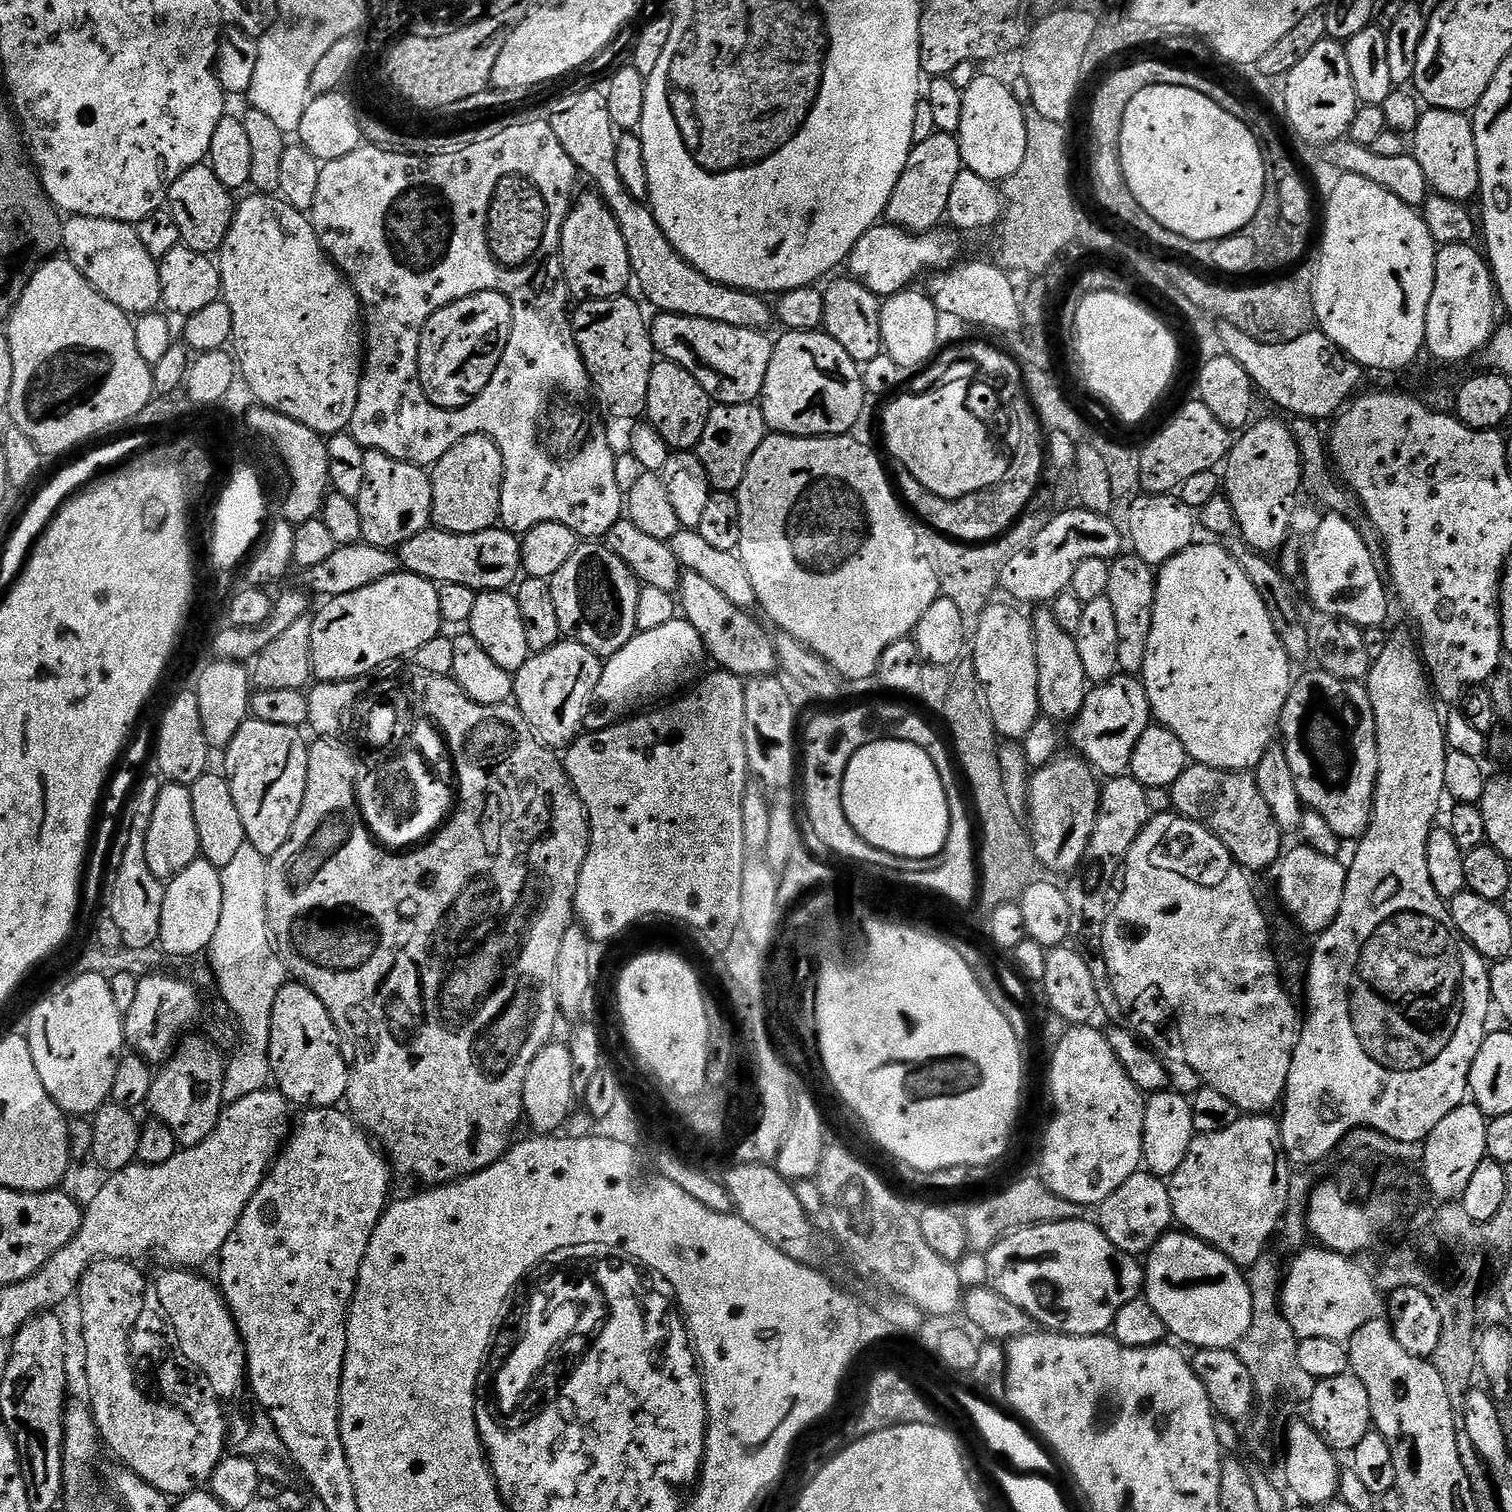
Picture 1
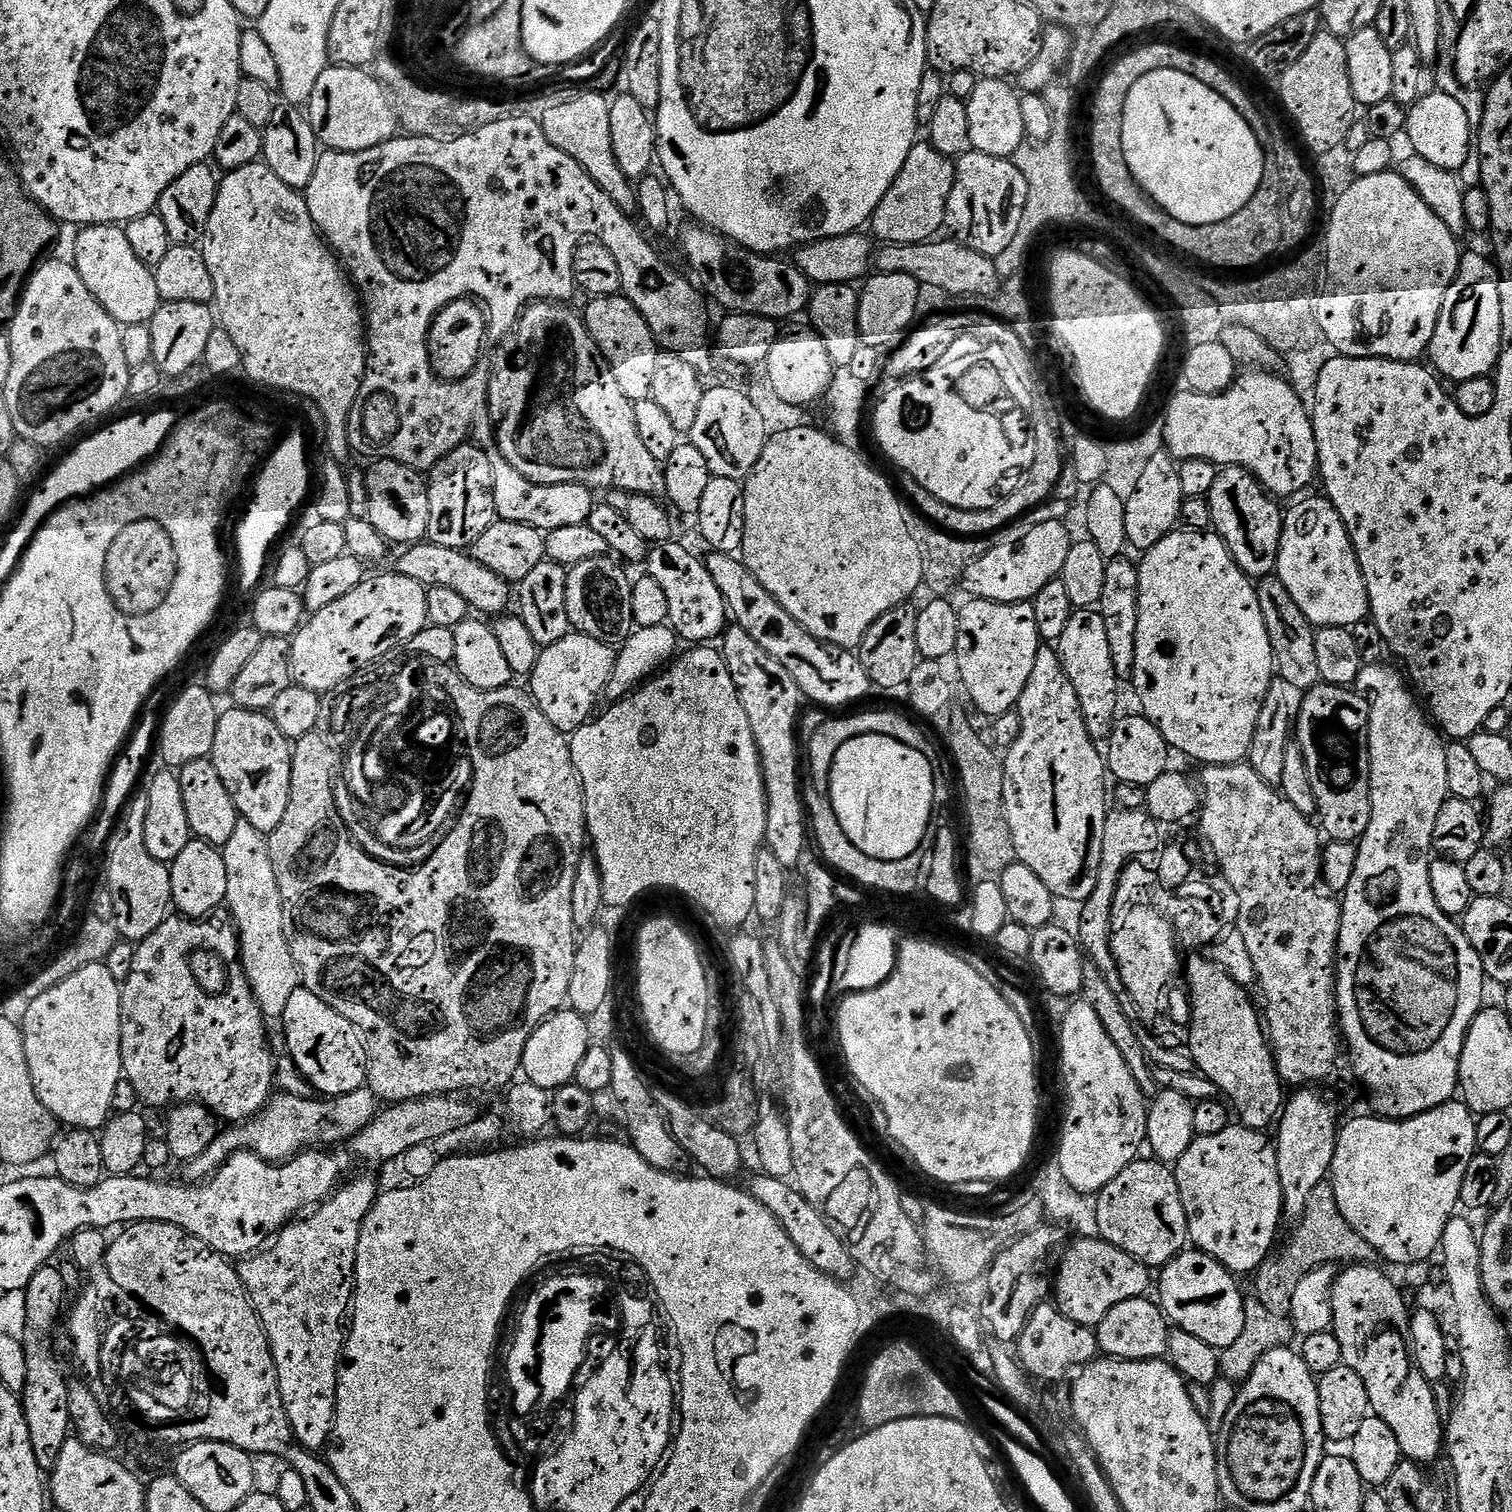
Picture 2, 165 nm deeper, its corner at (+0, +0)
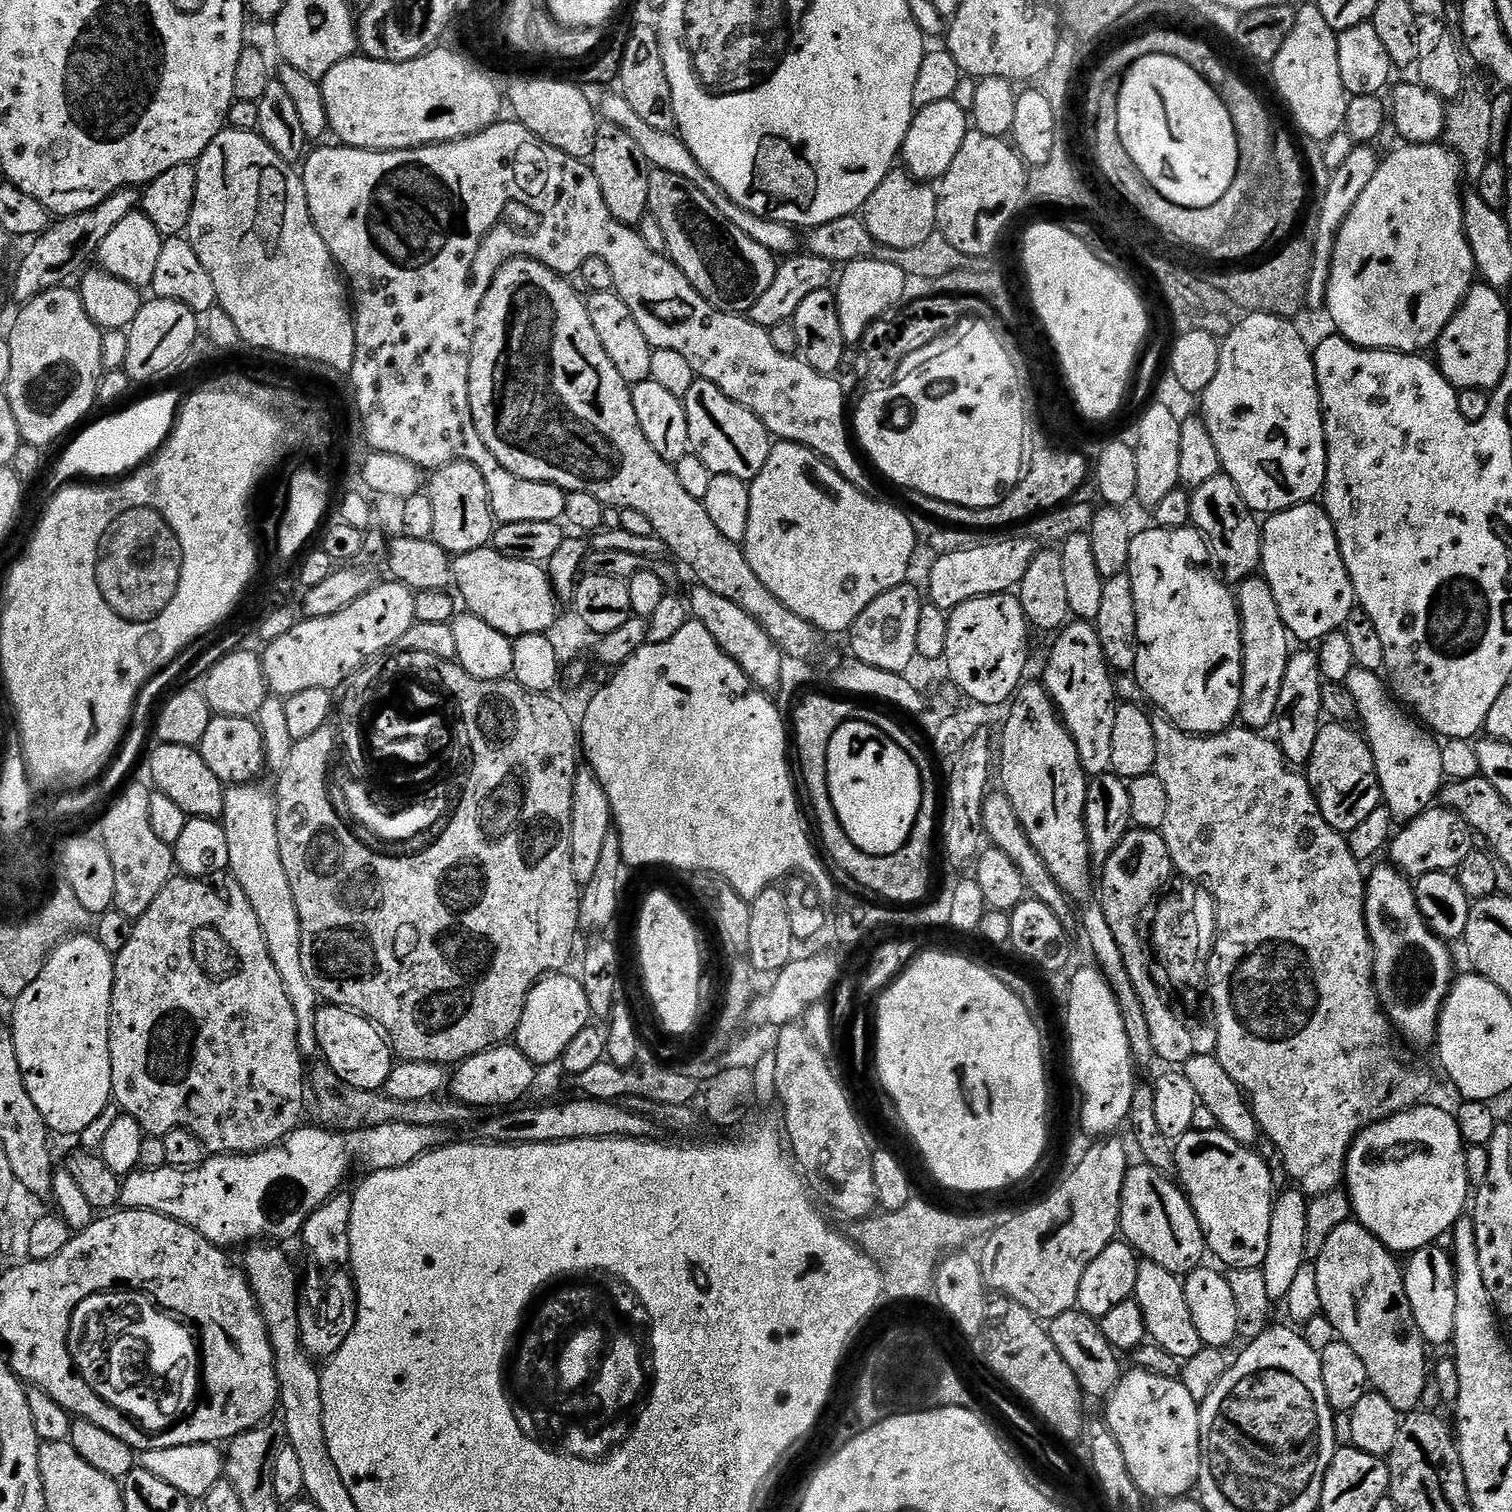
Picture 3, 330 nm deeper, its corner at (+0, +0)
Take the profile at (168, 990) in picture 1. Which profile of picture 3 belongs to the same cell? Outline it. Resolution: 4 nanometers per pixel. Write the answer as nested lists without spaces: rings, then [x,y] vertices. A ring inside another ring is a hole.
[[[183,874],[169,880],[168,885],[154,898],[146,914],[135,917],[130,943],[115,953],[114,990],[112,991],[112,1017],[110,1018],[110,1074],[115,1103],[127,1115],[133,1116],[150,1136],[163,1138],[176,1128],[193,1132],[212,1154],[247,1154],[273,1148],[301,1127],[306,1092],[306,1059],[300,1052],[298,1016],[291,1005],[286,986],[271,958],[258,914],[250,906],[243,890],[236,886],[233,892],[219,892],[207,879],[192,879]]]

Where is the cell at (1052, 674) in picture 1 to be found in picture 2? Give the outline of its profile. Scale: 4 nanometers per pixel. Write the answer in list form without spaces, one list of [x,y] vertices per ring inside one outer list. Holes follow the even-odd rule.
[[[1042,646],[1038,650],[1038,658],[1034,658],[1034,671],[1030,674],[1030,682],[1026,682],[1026,690],[1022,690],[1022,698],[1017,702],[1015,712],[1020,715],[1021,730],[1018,738],[1014,739],[1014,744],[1003,753],[1002,763],[1004,766],[1004,817],[1010,826],[1010,838],[1014,838],[1014,850],[1016,851],[1017,861],[1026,866],[1030,866],[1030,870],[1034,870],[1034,874],[1038,874],[1038,878],[1042,878],[1042,882],[1046,882],[1046,886],[1050,886],[1053,896],[1057,901],[1073,900],[1076,906],[1083,905],[1086,898],[1090,898],[1090,894],[1094,892],[1094,885],[1098,882],[1098,866],[1102,862],[1102,829],[1106,827],[1106,818],[1110,811],[1110,773],[1106,767],[1106,756],[1103,751],[1098,749],[1097,741],[1093,740],[1091,734],[1086,730],[1086,722],[1082,718],[1082,710],[1078,706],[1078,694],[1074,694],[1074,686],[1070,683],[1070,678],[1066,678],[1066,670],[1062,670],[1062,662],[1060,661],[1060,653],[1055,647]]]

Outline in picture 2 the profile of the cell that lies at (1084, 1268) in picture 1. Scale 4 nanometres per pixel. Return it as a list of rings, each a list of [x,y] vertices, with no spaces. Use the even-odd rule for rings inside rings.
[[[1099,1238],[1074,1240],[1072,1245],[1069,1243],[1063,1249],[1065,1252],[1056,1272],[1056,1284],[1054,1280],[1054,1304],[1066,1318],[1092,1328],[1100,1324],[1106,1313],[1118,1306],[1118,1302],[1138,1298],[1149,1291],[1148,1283],[1151,1280],[1153,1283],[1153,1273],[1142,1262],[1130,1258],[1126,1250],[1118,1250],[1118,1246],[1110,1246],[1110,1242]]]

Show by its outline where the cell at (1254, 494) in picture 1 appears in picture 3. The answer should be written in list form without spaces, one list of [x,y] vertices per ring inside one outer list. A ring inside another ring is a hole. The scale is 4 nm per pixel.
[[[1223,474],[1215,476],[1210,478],[1210,482],[1194,489],[1191,523],[1196,531],[1201,532],[1204,539],[1208,541],[1215,563],[1217,560],[1224,567],[1223,575],[1229,581],[1246,580],[1260,568],[1262,558],[1261,521],[1258,519],[1257,513],[1251,512],[1246,506],[1244,495],[1229,476]]]

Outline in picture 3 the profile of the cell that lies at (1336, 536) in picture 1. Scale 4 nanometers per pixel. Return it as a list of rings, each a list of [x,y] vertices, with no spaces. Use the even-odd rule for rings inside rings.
[[[1319,503],[1296,504],[1290,510],[1271,513],[1263,521],[1260,568],[1263,580],[1269,584],[1274,599],[1278,602],[1278,614],[1282,614],[1282,622],[1288,627],[1289,637],[1293,641],[1301,640],[1304,643],[1301,645],[1315,645],[1326,639],[1331,632],[1341,631],[1350,614],[1358,607],[1356,591],[1342,562],[1332,520]]]

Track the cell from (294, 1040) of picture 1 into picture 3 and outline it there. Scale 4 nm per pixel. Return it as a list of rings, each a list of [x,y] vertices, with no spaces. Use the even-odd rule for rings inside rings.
[[[320,1006],[316,1010],[317,1044],[323,1063],[350,1086],[380,1092],[394,1067],[392,1045],[385,1033],[365,1016],[348,1008]]]

